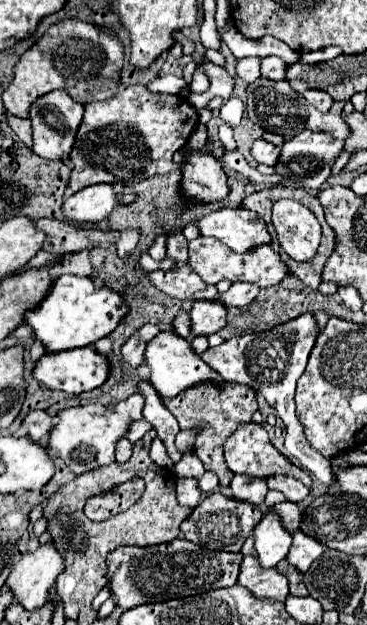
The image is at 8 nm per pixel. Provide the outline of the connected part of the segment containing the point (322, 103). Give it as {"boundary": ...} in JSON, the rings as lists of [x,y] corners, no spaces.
{"boundary":[[[309,89],[309,91],[303,93],[303,97],[305,97],[315,109],[319,109],[321,113],[327,113],[327,111],[331,109],[331,105],[333,105],[333,99],[331,99],[325,91],[321,91],[321,89]]]}

